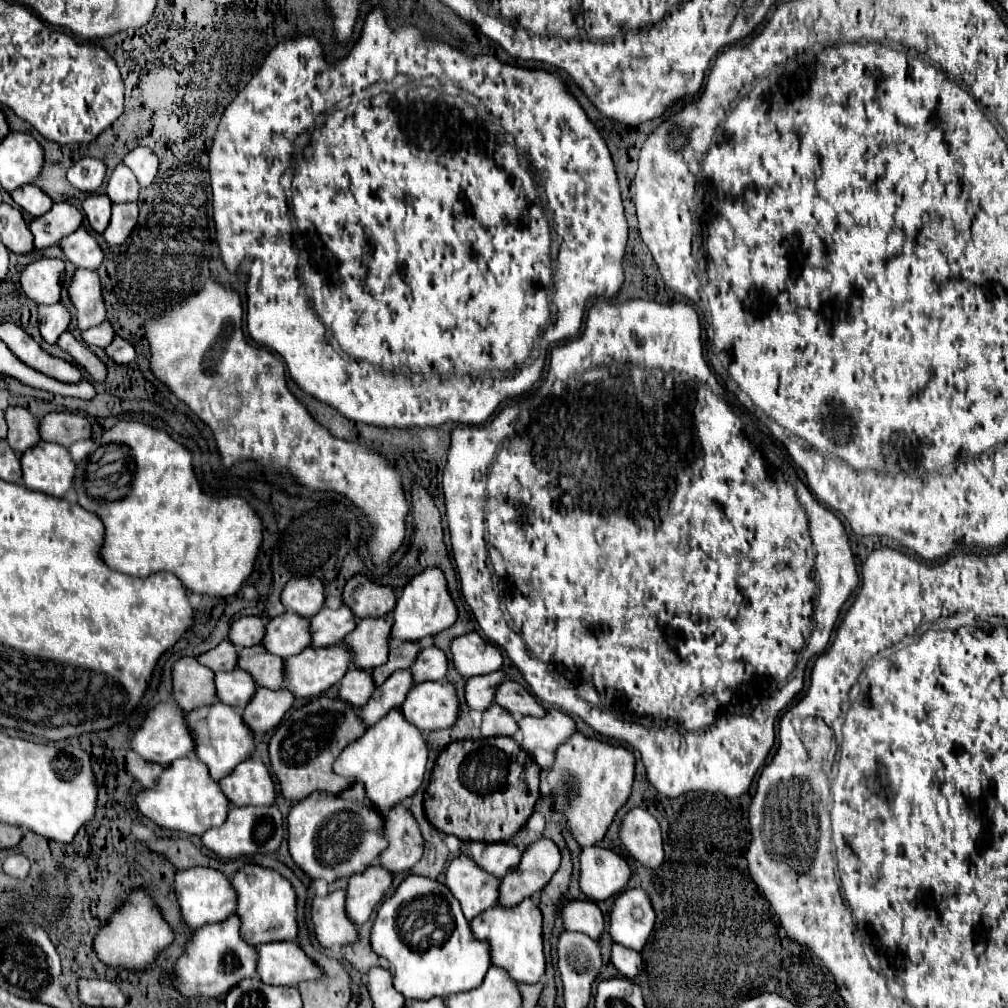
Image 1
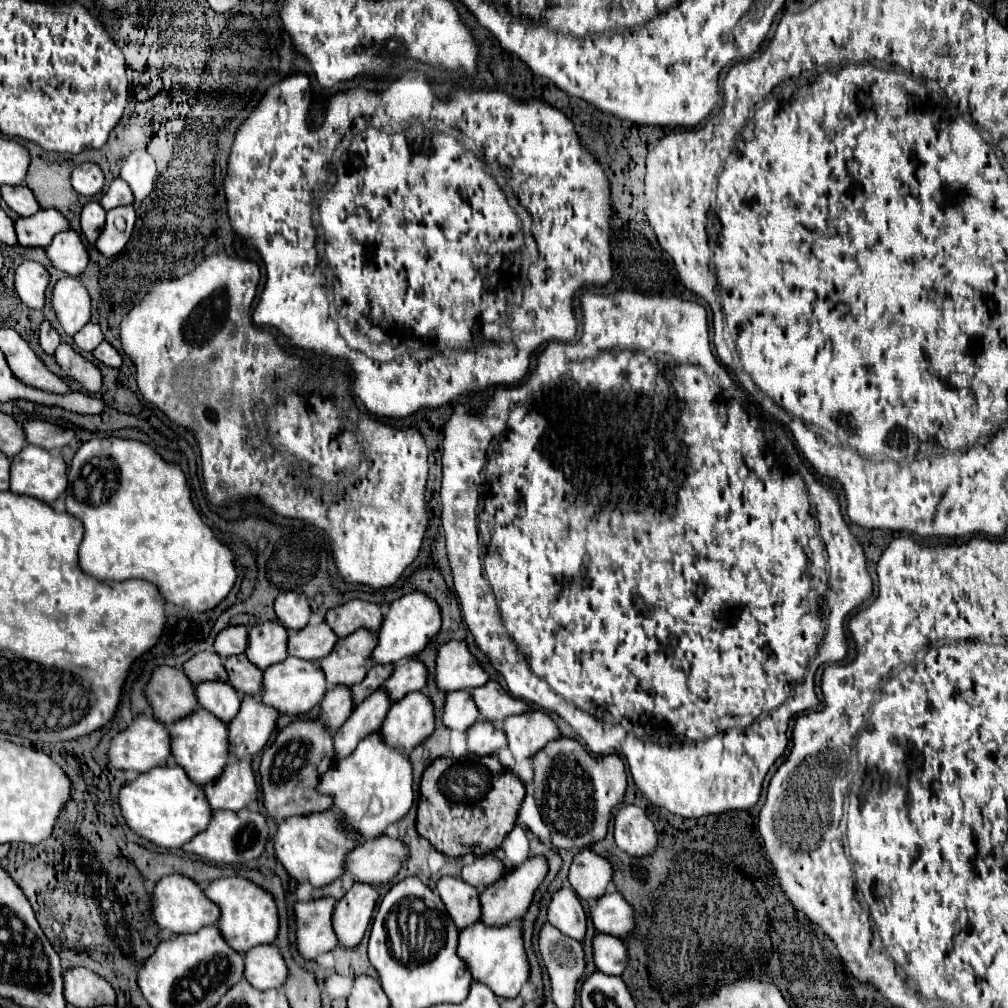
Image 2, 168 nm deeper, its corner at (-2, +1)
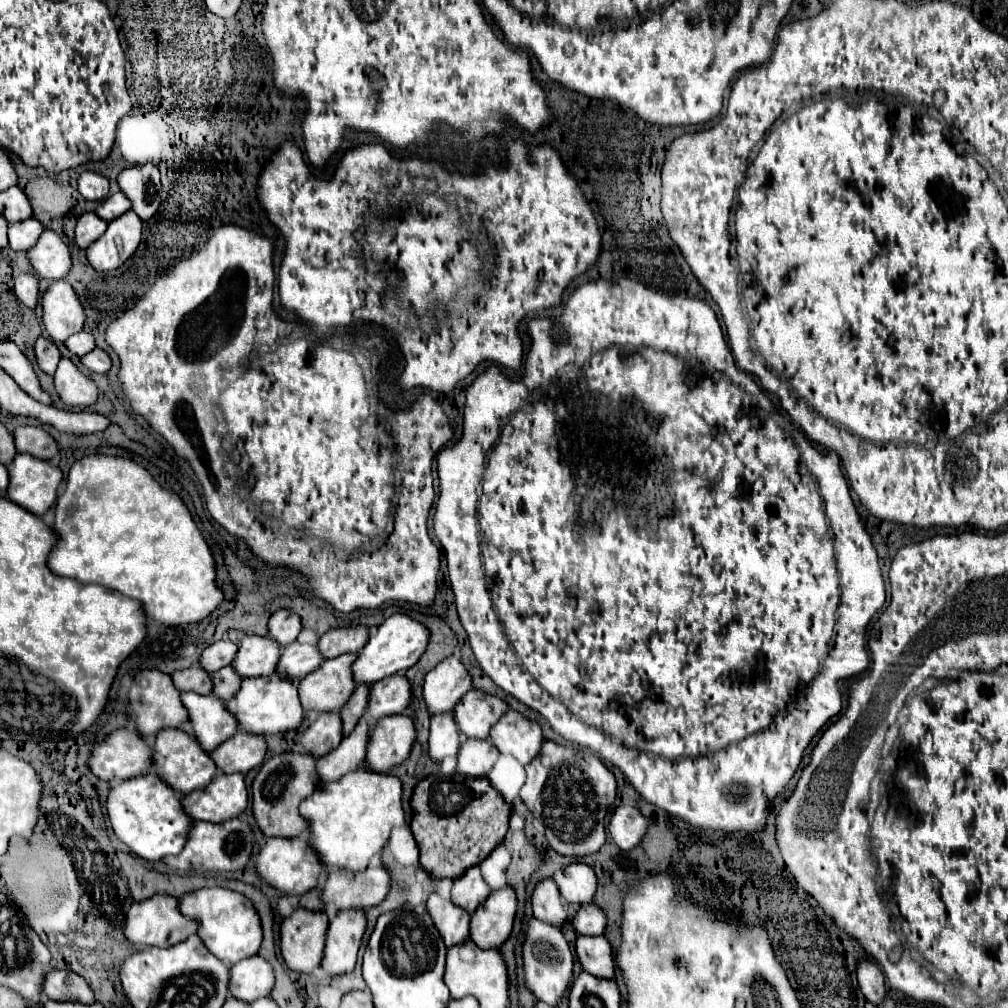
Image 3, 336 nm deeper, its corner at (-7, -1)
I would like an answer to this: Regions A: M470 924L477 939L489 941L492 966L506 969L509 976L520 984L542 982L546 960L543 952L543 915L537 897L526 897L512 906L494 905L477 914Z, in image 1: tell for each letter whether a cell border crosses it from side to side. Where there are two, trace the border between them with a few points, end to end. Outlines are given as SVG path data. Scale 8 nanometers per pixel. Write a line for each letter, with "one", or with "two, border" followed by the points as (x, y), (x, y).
A: one

